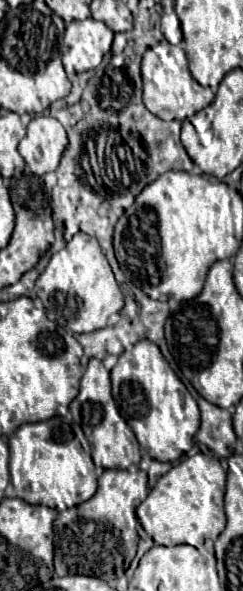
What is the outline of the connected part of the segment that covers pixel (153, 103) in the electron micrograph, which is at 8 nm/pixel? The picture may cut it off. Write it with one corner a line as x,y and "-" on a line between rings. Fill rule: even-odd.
160,41
156,47
148,49
142,56
142,82
142,98
146,109
162,121
188,119
214,101
214,93
198,85
198,81
190,75
184,49
178,45
170,45
168,41

